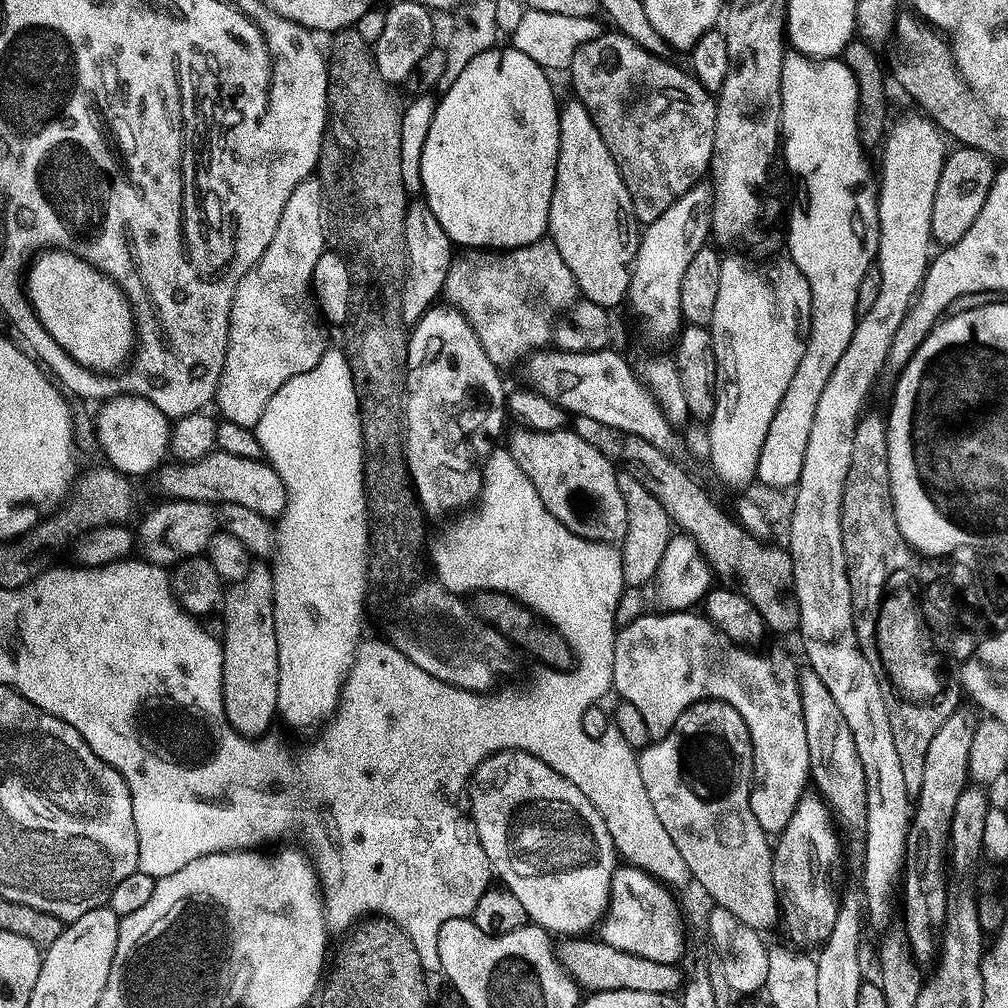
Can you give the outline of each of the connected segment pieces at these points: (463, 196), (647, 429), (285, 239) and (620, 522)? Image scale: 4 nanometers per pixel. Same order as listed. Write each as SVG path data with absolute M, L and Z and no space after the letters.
M495 46L478 54L466 66L458 80L448 92L439 97L436 113L430 124L429 134L422 149L421 186L422 196L428 207L434 212L435 218L441 223L442 229L452 240L453 245L463 246L468 250L507 250L520 248L524 244L532 244L548 232L548 211L550 210L551 192L554 190L555 168L559 152L559 114L558 99L552 93L552 84L548 81L549 73L541 68L533 58L527 57L516 47Z
M541 350L531 353L523 361L523 383L549 402L564 408L573 417L594 418L594 422L617 428L619 432L634 434L655 448L664 448L670 425L656 399L648 391L643 379L637 376L631 363L627 364L613 350L602 352L566 352Z
M309 178L298 182L282 210L282 218L278 218L278 230L274 230L270 246L266 246L262 258L258 258L242 282L238 282L228 327L228 349L214 397L215 407L220 407L220 416L224 420L255 429L272 395L292 376L313 368L324 355L326 345L324 332L320 329L322 317L316 307L316 297L312 295L312 275L314 266L318 266L318 258L326 250L325 221L326 205L319 179Z
M527 426L517 427L517 432L506 441L508 453L518 462L522 474L530 478L534 490L538 490L538 498L546 506L566 530L576 536L593 540L599 544L615 545L623 541L626 534L626 502L622 502L622 490L618 490L617 469L590 442L586 442L574 430L558 432L533 431Z

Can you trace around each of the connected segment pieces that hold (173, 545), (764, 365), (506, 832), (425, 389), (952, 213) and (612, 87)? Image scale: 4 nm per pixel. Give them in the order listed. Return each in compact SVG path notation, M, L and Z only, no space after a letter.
M165 499L138 528L138 552L151 564L176 566L207 549L212 533L218 528L218 512L211 503L203 500Z
M725 255L720 261L720 273L718 274L718 299L714 302L714 318L710 325L712 334L712 345L716 355L716 374L718 383L716 385L716 405L712 411L712 419L707 421L708 437L710 438L710 468L716 471L716 476L724 484L732 488L740 488L757 479L757 468L759 466L760 451L763 446L767 432L771 428L771 422L779 403L782 402L786 388L790 386L790 380L794 377L795 368L799 366L802 353L802 334L800 338L800 308L804 314L811 313L813 300L811 298L810 286L798 270L798 266L792 263L791 259L772 260L769 264L747 264L740 256Z
M515 750L510 752L495 752L492 756L487 756L481 764L477 765L470 777L470 796L471 792L471 827L476 829L476 837L482 846L482 850L486 850L486 858L490 858L490 866L492 867L495 879L503 887L511 890L514 898L518 898L518 902L522 902L529 921L552 934L564 932L560 934L568 938L591 933L588 931L591 928L593 931L594 925L603 917L604 910L608 906L608 891L612 885L612 874L618 867L618 853L614 842L610 838L610 830L606 830L606 822L602 822L602 814L598 814L598 810L594 810L590 798L586 798L586 794L582 794L582 790L578 790L578 786L574 786L574 782L570 782L566 778L562 778L562 774L550 770L550 766L546 766L546 762L542 762L525 752L517 752Z
M443 307L429 308L411 329L412 337L409 335L406 340L406 371L402 376L404 457L408 472L412 475L412 485L416 487L416 499L428 518L451 517L464 510L459 508L477 503L480 489L484 487L485 461L494 448L494 443L488 437L488 427L492 423L502 423L506 417L505 409L501 407L506 387L500 381L501 373L496 364L490 362L468 319L457 308Z
M956 146L945 155L942 174L938 178L938 190L934 194L934 214L932 215L932 239L937 245L947 246L958 242L966 230L978 218L986 198L990 194L992 180L998 171L997 161L992 160L982 150Z
M605 31L586 42L574 53L570 74L575 99L584 104L594 120L610 155L621 171L633 199L634 214L641 225L647 226L661 218L674 202L709 175L716 141L716 102L691 71L671 64L671 59L650 54L638 42L622 33Z

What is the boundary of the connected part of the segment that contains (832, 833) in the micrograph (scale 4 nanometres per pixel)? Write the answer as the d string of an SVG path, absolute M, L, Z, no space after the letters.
M805 794L796 803L790 822L786 822L784 831L779 833L778 842L772 848L773 882L776 890L782 894L782 926L796 944L823 945L824 939L834 930L834 918L838 916L838 888L832 885L832 876L828 871L840 860L841 833L834 823L834 817L827 804L816 794Z

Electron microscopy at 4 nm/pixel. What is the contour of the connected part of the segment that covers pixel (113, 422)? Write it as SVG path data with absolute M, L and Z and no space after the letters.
M121 394L103 401L99 408L100 413L96 412L94 416L97 440L100 443L103 459L111 467L117 468L129 478L137 478L136 476L144 476L147 472L153 471L152 473L155 473L165 463L166 457L169 455L170 420L169 417L162 414L162 410L158 410L158 406L154 406L149 400L141 396Z

